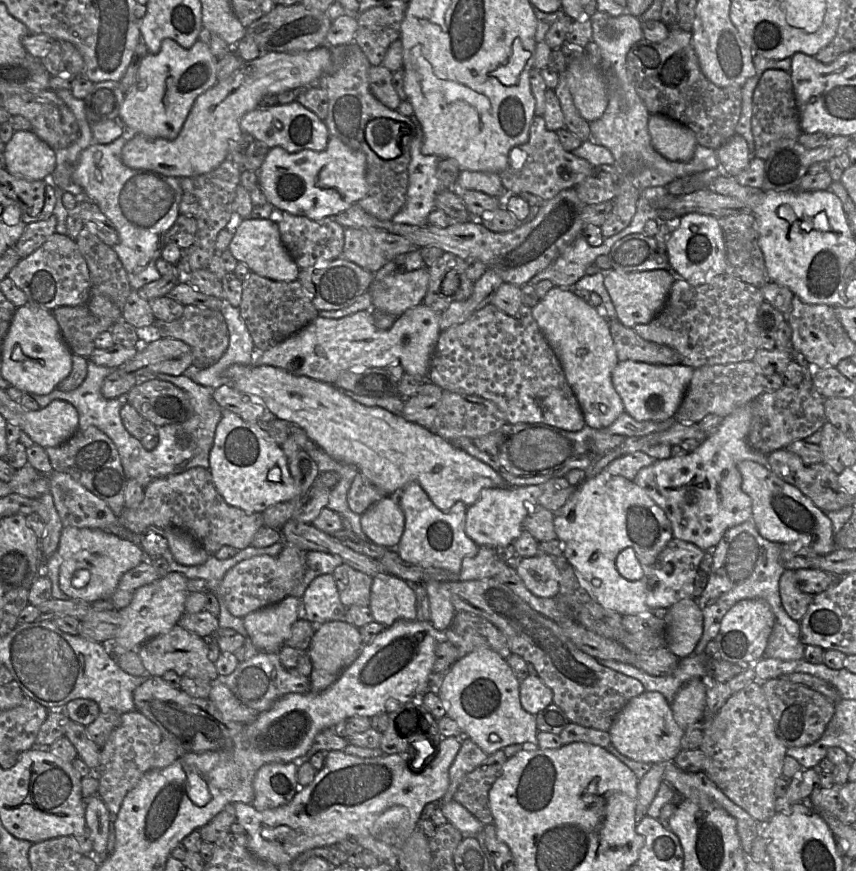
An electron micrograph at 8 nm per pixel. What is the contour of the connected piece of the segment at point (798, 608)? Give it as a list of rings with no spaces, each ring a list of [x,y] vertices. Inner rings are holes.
[[[785,569],[779,580],[782,605],[787,614],[796,621],[805,615],[814,595],[801,591],[795,579],[795,570]]]

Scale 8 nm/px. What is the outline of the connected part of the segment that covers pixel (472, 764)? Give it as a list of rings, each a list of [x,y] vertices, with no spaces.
[[[463,736],[461,747],[449,769],[449,787],[439,803],[445,804],[452,800],[462,778],[482,764],[487,757],[488,754],[469,737]]]

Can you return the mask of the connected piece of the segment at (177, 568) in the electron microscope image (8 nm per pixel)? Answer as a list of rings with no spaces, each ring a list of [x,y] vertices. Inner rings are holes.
[[[278,542],[266,548],[255,548],[252,545],[239,550],[234,557],[219,560],[209,556],[204,564],[198,566],[184,566],[179,564],[172,556],[169,548],[160,556],[164,558],[171,572],[179,572],[187,579],[203,579],[207,582],[209,592],[214,593],[218,598],[218,588],[225,574],[237,563],[259,555],[276,556],[284,547],[284,542]]]

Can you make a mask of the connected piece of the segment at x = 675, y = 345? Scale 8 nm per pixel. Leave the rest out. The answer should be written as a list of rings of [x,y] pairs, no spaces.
[[[727,274],[714,277],[702,285],[691,285],[676,276],[667,299],[655,317],[646,324],[632,329],[641,338],[675,349],[681,364],[698,368],[701,366],[753,361],[757,348],[757,313],[764,302],[761,289],[742,282]]]

